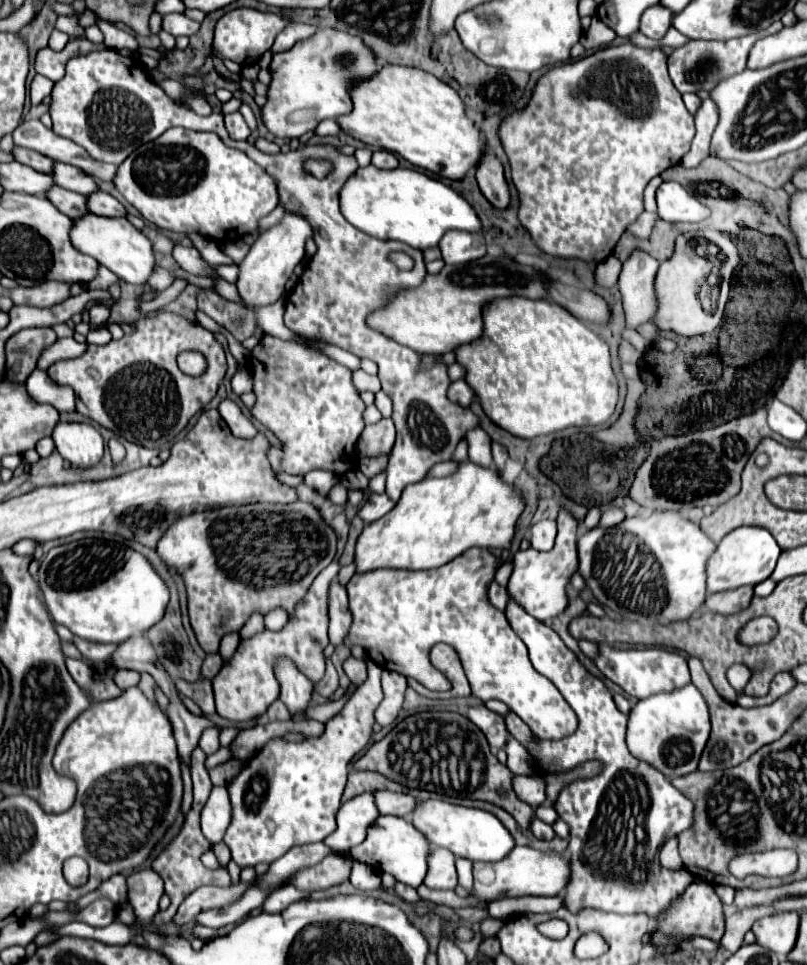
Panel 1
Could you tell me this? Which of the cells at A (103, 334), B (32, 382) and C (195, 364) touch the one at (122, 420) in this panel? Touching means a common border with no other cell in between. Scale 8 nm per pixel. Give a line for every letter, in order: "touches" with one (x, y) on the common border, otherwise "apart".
A: touches (99, 344)
B: touches (63, 385)
C: touches (188, 374)

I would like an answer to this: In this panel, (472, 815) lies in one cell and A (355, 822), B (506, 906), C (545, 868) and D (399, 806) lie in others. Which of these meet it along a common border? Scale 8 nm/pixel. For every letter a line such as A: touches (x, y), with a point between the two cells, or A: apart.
A: apart
B: apart
C: touches (495, 861)
D: touches (414, 808)

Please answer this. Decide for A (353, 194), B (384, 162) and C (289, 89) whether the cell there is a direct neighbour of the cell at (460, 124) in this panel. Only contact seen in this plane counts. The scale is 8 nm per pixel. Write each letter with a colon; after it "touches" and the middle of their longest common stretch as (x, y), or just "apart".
A: touches (420, 169)
B: touches (386, 149)
C: touches (350, 87)

